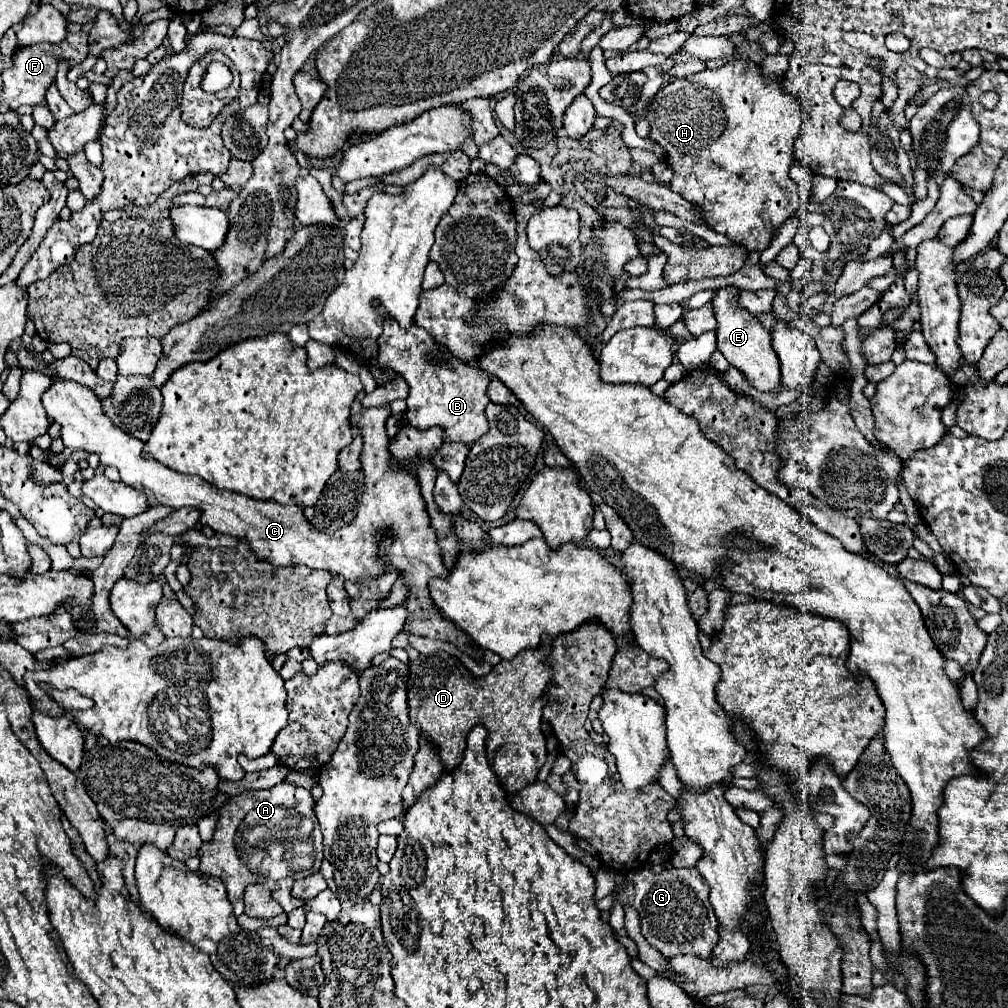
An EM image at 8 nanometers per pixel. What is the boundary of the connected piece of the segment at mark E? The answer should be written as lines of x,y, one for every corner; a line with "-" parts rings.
726,286
726,288
714,290
710,304
714,308
714,316
718,322
718,330
716,330
718,350
734,368
746,374
746,378
752,382
754,388
762,392
776,390
780,386
780,364
772,348
772,336
752,312
748,312
738,304
738,300
740,300
738,286

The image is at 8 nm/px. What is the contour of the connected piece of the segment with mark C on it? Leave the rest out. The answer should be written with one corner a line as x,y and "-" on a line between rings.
54,378
52,386
42,394
42,404
48,416
52,416
60,424
60,436
66,448
98,454
100,464
104,468
116,466
116,470
120,472
120,480
124,484
144,486
156,496
160,504
172,508
192,506
202,510
202,524
212,526
216,532
246,538
256,550
258,558
268,560
276,566
306,564
316,570
336,572
346,580
362,582
366,578
380,574
380,570
384,568
380,566
382,562
378,538
386,528
392,528
394,544
386,552
386,562
406,576
406,582
410,584
410,596
404,600
404,604
414,614
414,618
410,618
410,622
404,626
404,632
424,634
428,638
440,638
452,644
466,646
466,634
460,632
452,622
444,620
434,610
428,596
428,580
434,576
444,578
448,576
448,570
442,564
440,548
436,544
436,536
432,532
424,500
420,496
418,480
410,474
390,470
388,434
384,428
386,418
390,416
388,406
364,408
360,414
350,418
350,422
360,428
360,434
364,438
364,450
360,460
366,474
366,490
362,494
358,516
352,520
352,524
336,530
334,534
322,534
306,520
300,506
282,506
278,502
264,502
236,492
216,490
216,486
208,486
208,482
204,482
202,478
168,470
168,466
156,462
154,458
148,458
148,454
144,454
144,442
124,434
118,426
114,426
102,410
102,400
78,382

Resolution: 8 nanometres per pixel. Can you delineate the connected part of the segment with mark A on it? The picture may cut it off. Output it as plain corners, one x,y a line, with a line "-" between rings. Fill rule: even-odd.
280,782
270,790
250,790
240,796
232,796
228,804
220,808
220,820
216,822
216,830
210,842
204,842
200,846
200,872
208,876
218,876
228,890
228,898
234,906
234,916
240,916
244,910
242,902
242,892
248,884
254,882
268,882
274,880
276,886
276,902
284,908
284,912
290,912
298,906
304,906
300,898
292,896
292,884
298,878
306,878
314,872
318,872
320,862
324,856
322,848
322,834
320,834
320,824
316,822
314,816
314,800
310,796
310,790

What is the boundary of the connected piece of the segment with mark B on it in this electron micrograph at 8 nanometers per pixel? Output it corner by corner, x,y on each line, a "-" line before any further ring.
384,318
384,332
378,342
378,362
400,372
410,386
410,396
406,398
406,422
420,430
442,426
446,430
446,442
472,444
488,432
484,408
490,404
486,388
492,378
480,368
452,360
448,350
440,350
440,354
436,354
436,364
430,362
426,354
434,348
436,342
432,342
432,336
424,328
412,324
410,330
404,330
404,326
392,322
392,318

